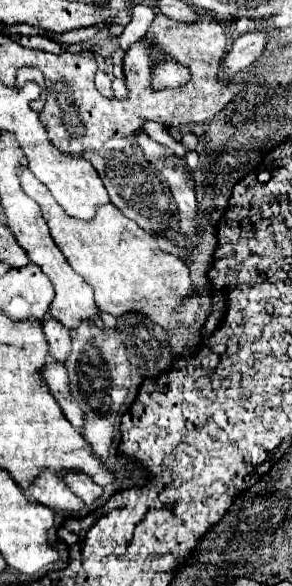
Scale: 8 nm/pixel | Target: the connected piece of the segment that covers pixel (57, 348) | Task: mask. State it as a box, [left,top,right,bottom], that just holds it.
[41,314,71,362]

